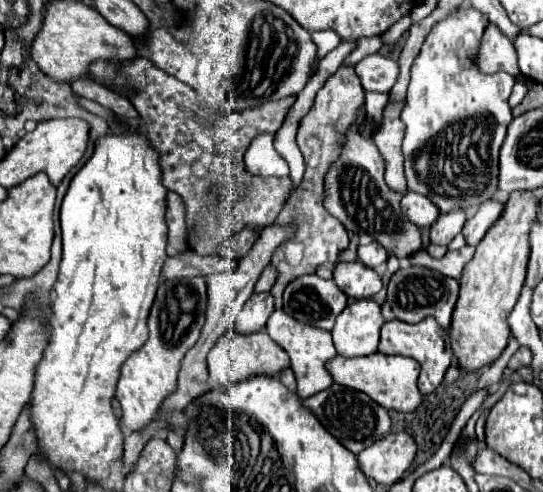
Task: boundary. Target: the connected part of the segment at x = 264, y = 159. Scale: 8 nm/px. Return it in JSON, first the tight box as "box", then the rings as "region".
{"box":[246,134,288,176],"region":[[[260,134],[252,140],[246,156],[246,168],[260,176],[288,176],[288,162],[274,150],[274,134]]]}

